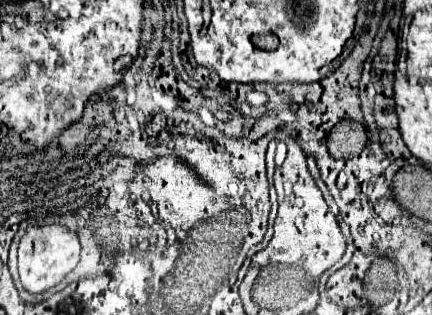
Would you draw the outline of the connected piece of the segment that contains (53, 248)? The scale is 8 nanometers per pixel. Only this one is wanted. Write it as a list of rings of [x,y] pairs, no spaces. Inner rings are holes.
[[[49,225],[49,227],[29,227],[19,243],[19,277],[21,285],[31,295],[41,295],[63,281],[67,273],[75,269],[79,263],[79,239],[73,231]]]

